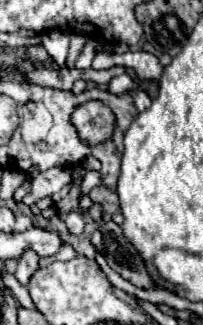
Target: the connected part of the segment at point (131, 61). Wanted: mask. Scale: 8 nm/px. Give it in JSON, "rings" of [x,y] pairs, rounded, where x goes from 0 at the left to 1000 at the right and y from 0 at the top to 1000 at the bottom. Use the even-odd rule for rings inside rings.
{"rings":[[[700,154],[621,160],[621,166],[601,166],[601,185],[611,185],[601,203],[650,209],[690,246],[778,246],[798,228],[798,203],[788,203],[778,178],[729,160],[700,160]]]}

